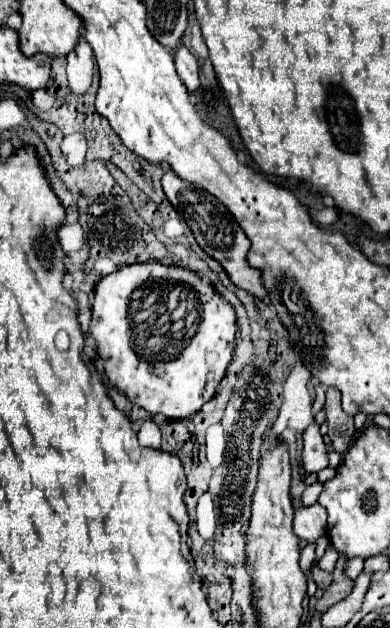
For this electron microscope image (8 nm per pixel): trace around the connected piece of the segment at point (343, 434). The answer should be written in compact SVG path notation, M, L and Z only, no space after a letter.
M328 388L326 390L326 420L328 420L328 438L332 442L332 448L342 454L350 442L356 436L354 428L354 418L348 416L340 408L340 390L338 388Z

